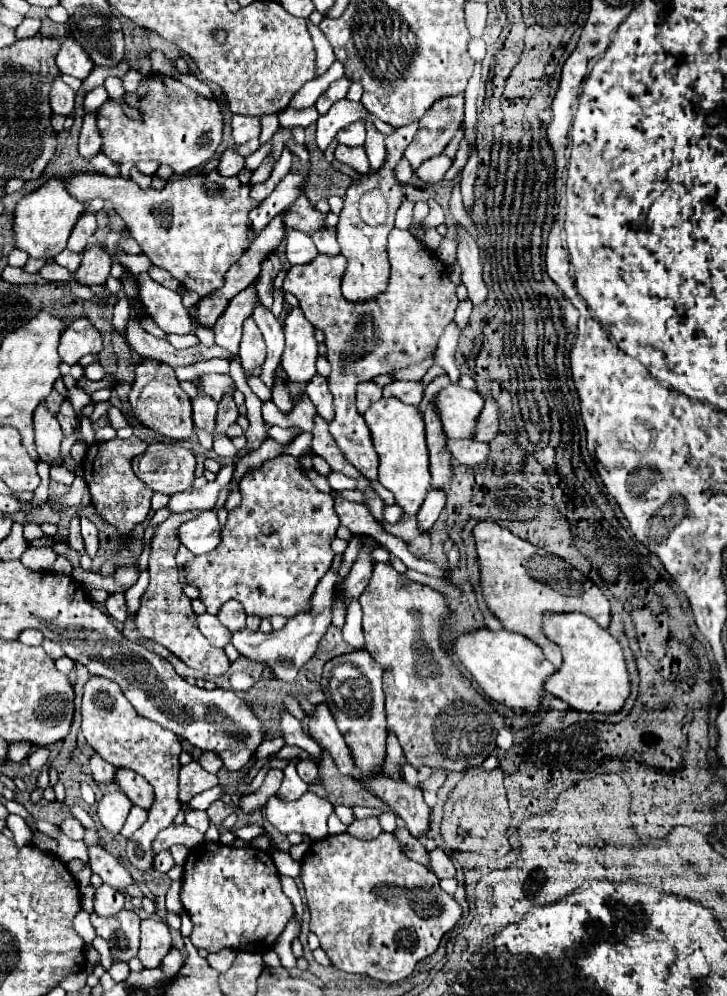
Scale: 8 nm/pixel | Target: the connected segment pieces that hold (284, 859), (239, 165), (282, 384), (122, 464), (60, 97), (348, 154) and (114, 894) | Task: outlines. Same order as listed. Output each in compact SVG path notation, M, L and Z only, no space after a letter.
M277 851L277 853L273 855L273 861L275 861L275 865L277 865L277 869L279 869L279 873L281 873L281 875L289 875L289 877L297 877L297 875L301 873L301 863L293 861L289 853L283 853L283 851Z
M225 149L223 157L219 159L217 171L223 173L223 177L235 177L243 169L243 157L239 157L233 149Z
M277 375L275 377L275 383L273 383L273 403L279 407L279 411L281 413L291 413L291 409L293 409L293 395L291 395L291 391L289 391L289 383L285 381L285 377L281 377L281 375Z
M137 437L111 439L105 443L93 443L87 449L87 455L81 463L93 507L97 509L101 519L115 525L121 533L129 533L135 525L145 521L147 513L151 509L153 491L131 469L133 457L141 455L145 449L147 449L147 443Z
M61 75L53 77L53 89L49 93L49 101L51 101L51 109L53 113L61 113L61 115L69 115L73 111L73 103L75 103L75 97L73 97L73 89L63 83Z
M337 145L335 149L335 159L339 163L351 165L355 171L359 173L367 173L369 171L369 161L365 155L363 147L347 147L347 145Z
M101 885L95 889L95 913L103 917L111 917L123 909L123 893L113 889L111 885Z

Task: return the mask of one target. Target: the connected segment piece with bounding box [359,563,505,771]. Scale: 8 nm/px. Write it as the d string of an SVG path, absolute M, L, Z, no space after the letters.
M375 563L373 577L365 587L359 603L363 607L365 649L383 667L387 729L397 735L405 761L415 769L427 765L431 769L445 771L465 771L469 767L481 765L485 757L493 753L497 731L505 727L505 721L491 709L489 699L479 695L471 681L461 675L449 653L443 653L445 639L439 633L439 625L441 617L449 609L443 595L435 589L429 589L429 585L415 583L407 575L397 573L389 563Z

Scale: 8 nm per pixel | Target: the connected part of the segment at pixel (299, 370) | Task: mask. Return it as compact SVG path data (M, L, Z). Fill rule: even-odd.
M291 309L285 319L285 351L281 355L281 367L285 369L289 381L309 383L315 377L317 361L317 341L313 337L313 325L305 319L303 311Z

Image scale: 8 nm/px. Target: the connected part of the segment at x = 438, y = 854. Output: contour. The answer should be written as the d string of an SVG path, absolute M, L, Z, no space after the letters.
M433 849L429 851L429 869L439 877L455 877L455 865L451 863L451 859L441 851L441 849Z

